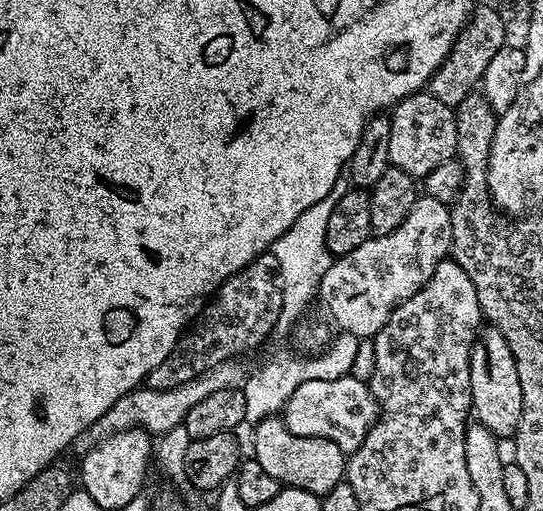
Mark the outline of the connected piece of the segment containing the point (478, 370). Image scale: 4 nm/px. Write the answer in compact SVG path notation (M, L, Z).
M494 327L486 329L479 334L476 344L472 346L472 413L475 420L485 425L496 438L511 438L522 419L522 383L518 383L518 367L506 339L502 339L502 335Z

